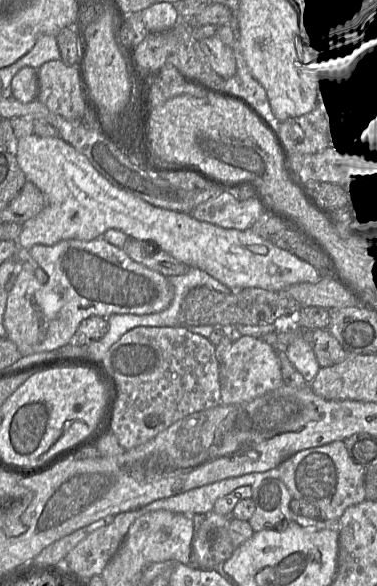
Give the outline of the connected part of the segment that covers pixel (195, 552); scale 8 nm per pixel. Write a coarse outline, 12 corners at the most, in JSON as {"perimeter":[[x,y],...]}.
{"perimeter":[[206,515],[194,534],[190,565],[214,569],[236,547],[229,517]]}

